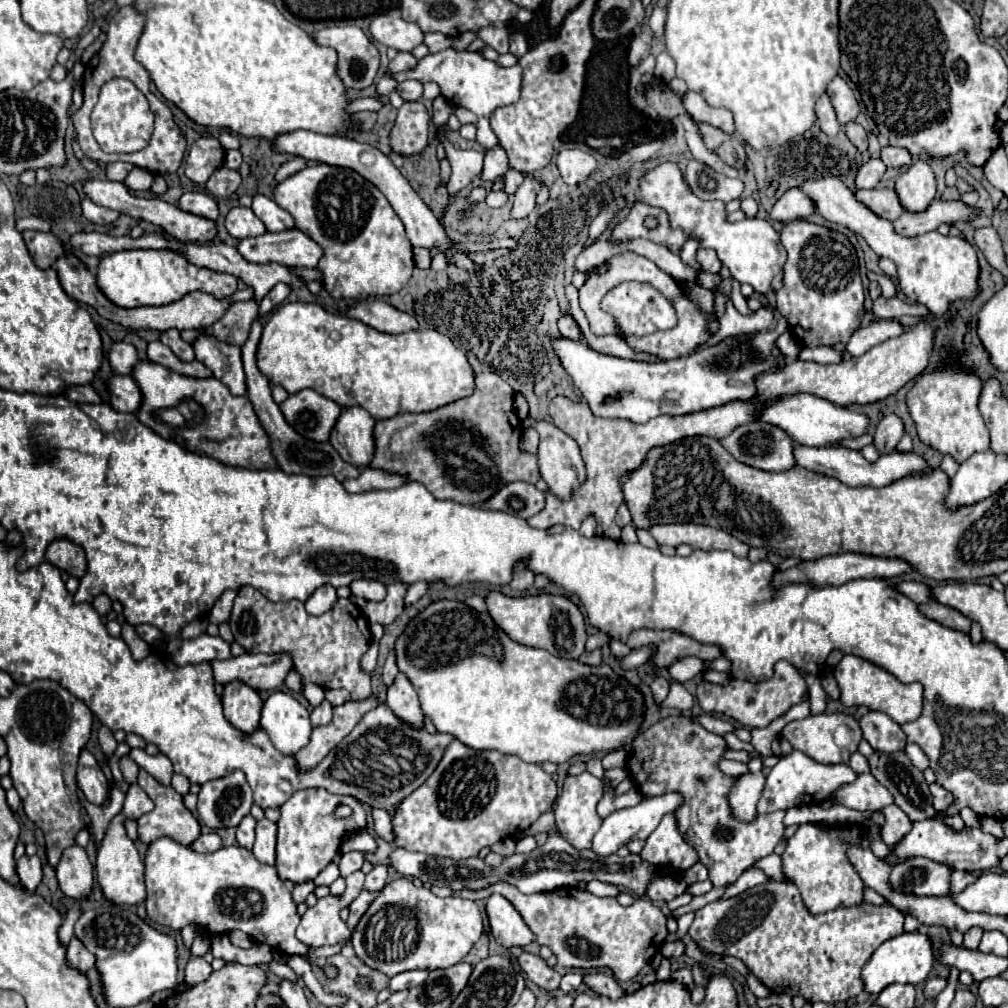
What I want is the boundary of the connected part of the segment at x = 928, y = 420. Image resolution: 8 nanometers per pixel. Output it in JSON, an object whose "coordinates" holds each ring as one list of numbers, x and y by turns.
{"coordinates":[[945,346,941,354,945,356,945,362,933,372,923,372,907,392,907,408,915,420,917,434,925,444,943,454,951,454,957,462,963,462,975,452,989,450,989,430,977,410,981,380,975,370,967,368,959,360,961,350]]}

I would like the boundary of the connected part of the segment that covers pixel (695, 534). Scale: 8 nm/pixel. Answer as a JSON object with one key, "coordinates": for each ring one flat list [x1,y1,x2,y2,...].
{"coordinates":[[655,524,649,528,651,536,659,544,667,546,681,546,689,544,693,550,731,550,735,556,747,556,749,546,739,542,735,536,721,528,711,528,711,526,701,526,701,524]]}

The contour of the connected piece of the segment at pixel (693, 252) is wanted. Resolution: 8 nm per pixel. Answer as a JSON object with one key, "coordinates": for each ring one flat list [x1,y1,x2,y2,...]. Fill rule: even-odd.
{"coordinates":[[687,240,687,242,681,246,681,250,679,250,679,256,681,256,681,260,683,260,685,264,689,264,691,268,695,268,697,272,703,272,701,264,697,262,697,248,699,248,697,240]]}

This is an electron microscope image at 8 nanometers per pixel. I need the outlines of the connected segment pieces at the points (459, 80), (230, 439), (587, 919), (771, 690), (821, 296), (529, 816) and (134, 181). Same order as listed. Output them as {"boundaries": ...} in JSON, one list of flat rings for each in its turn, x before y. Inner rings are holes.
{"boundaries":[[[453,46,445,48,437,54,429,54,429,56,421,58,419,64,413,70,395,74,397,82,403,82,407,78,415,78,419,82,433,80,433,82,439,84,441,94,453,106,463,106,463,108,469,108,471,112,475,112,477,118,479,118,479,122,477,122,477,142,487,150,493,148,499,142,499,138,495,136,495,132,491,130,491,124,489,124,489,118,491,118,493,110,499,108,499,106,507,106,507,104,517,102,519,92,521,92,521,66,519,64,511,66,511,68,505,68,505,66,499,66,497,62,493,62,493,60,487,60,481,52,455,50]],[[139,362,133,370,133,378,137,380,141,392,143,392,143,404,137,412,137,418,153,428,159,436,175,440,183,448,213,456,229,466,241,466,241,468,279,468,273,450,271,440,261,426,261,420,257,418,249,398,245,396,233,396,225,384,221,384,217,378,187,378,181,374,171,372,169,368,153,362],[187,404,189,406,189,420,181,426,169,426,163,422,163,412,169,408,179,408]],[[497,882,487,888,457,892,463,898,479,900,489,898,493,892,503,894,523,916,525,924,535,934,535,942,549,946,557,956,559,966,565,968,611,968,615,978,621,982,633,980,639,970,649,964,649,960,661,950,667,928,665,914,651,904,649,898,637,898,631,906,621,906,615,898,599,898,587,890,577,888,557,888,541,894,523,894,513,884]],[[779,660,775,664,775,674,763,682,749,682,749,680,731,680,729,684,711,684,701,680,697,684,697,702,705,712,725,714,747,728,765,728,777,716,783,716,793,704,801,702,801,696,807,696,807,686,799,670,789,664,787,660]],[[803,218,787,222,779,236,787,250,787,262,783,268,783,284,775,292,777,312,787,318,793,336,803,346,847,342,863,314,863,284,855,246,845,234]],[[459,740,449,744,445,756,441,758,435,772,419,786,413,794,409,794,391,818,393,824,393,846,405,850,417,850,431,856,445,856,451,860,473,858,485,846,493,846,503,838,517,836,521,830,529,828,537,822,553,804,557,802,557,784,541,766,523,762,517,756,507,756,495,750,473,750]],[[133,168,129,172,129,176,125,178,125,184,131,188,131,190,149,190,151,184,155,180,155,174,151,174,149,170,145,168]]]}

